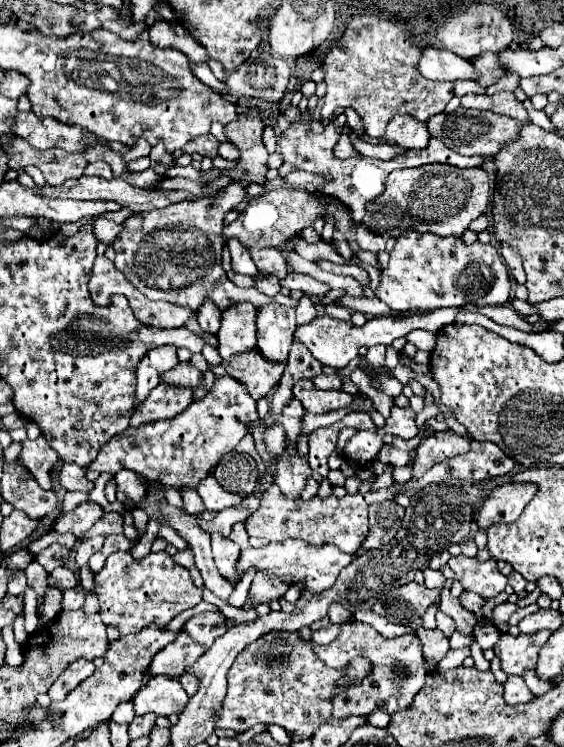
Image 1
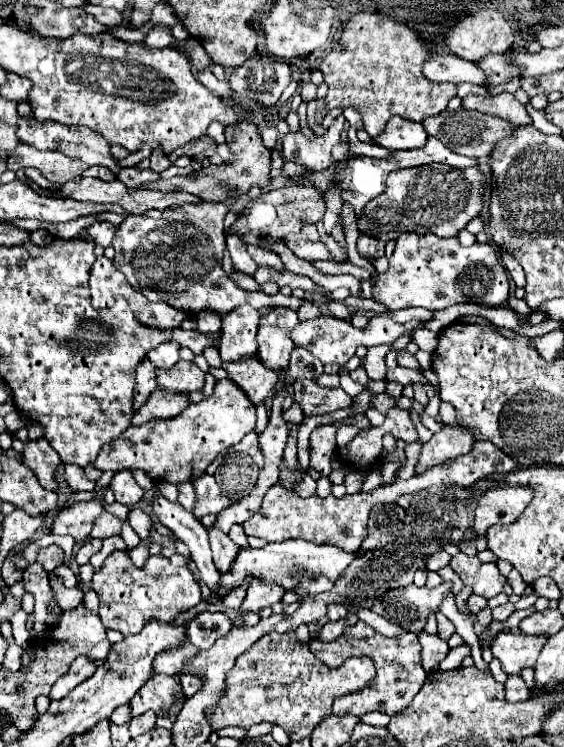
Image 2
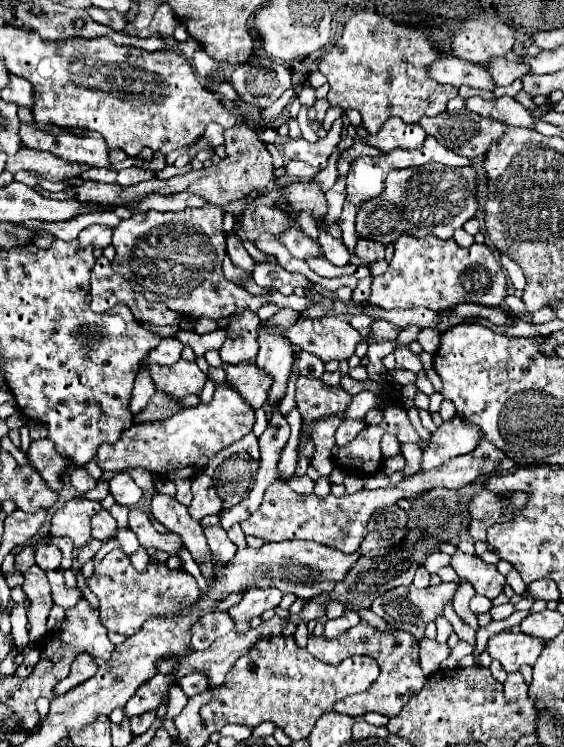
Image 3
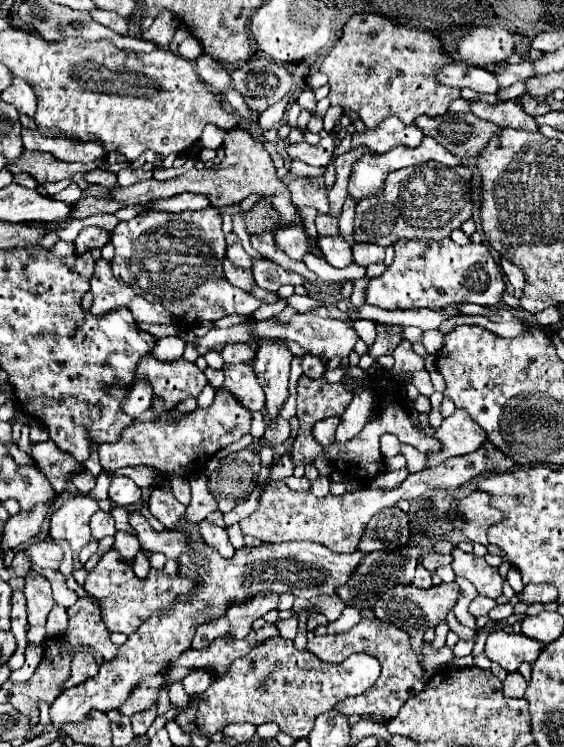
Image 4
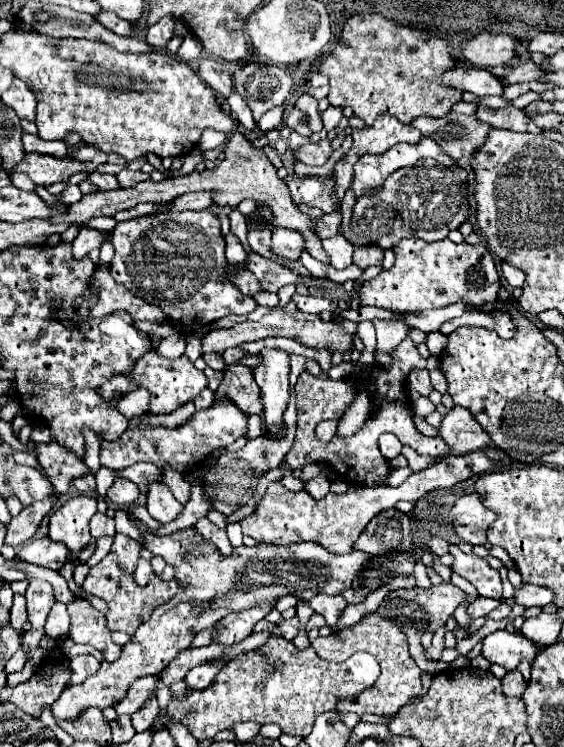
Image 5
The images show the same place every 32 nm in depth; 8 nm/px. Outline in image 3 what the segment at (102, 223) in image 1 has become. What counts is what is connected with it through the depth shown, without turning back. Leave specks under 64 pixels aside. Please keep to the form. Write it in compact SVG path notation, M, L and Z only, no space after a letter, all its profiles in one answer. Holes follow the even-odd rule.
M88 226L80 232L78 236L78 244L84 246L98 246L98 248L106 248L112 240L112 228L106 226Z

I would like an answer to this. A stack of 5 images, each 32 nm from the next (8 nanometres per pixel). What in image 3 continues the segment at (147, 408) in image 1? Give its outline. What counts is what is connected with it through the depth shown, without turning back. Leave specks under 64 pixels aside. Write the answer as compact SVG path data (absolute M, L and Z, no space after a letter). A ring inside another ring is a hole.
M156 392L144 412L134 416L134 422L152 422L152 420L162 420L170 418L180 410L180 400L170 400L162 392Z

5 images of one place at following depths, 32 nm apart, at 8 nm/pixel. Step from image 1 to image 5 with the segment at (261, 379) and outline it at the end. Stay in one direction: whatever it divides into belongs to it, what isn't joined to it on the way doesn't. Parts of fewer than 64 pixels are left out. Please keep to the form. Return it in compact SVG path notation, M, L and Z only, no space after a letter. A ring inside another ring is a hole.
M232 364L226 368L224 380L214 392L212 404L216 404L216 400L222 400L222 398L232 400L232 404L236 404L236 408L244 410L244 414L248 416L262 412L260 388L252 376L252 370L248 370L246 366Z

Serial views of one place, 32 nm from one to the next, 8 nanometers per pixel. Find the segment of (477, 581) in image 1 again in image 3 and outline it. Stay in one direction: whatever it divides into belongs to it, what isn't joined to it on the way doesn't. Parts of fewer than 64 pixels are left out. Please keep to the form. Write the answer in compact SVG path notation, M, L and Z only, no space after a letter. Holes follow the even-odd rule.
M456 550L450 566L460 578L468 580L476 588L478 594L488 596L488 598L496 598L502 592L502 586L506 582L504 576L496 570L496 566L486 564L476 554L464 554Z

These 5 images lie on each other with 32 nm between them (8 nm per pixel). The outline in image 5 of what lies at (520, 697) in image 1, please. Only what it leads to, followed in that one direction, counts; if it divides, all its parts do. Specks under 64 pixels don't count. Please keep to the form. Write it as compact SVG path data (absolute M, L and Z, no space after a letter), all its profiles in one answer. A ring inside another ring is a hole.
M518 670L506 672L506 676L502 678L502 692L506 696L518 696L520 698L524 688L526 688L526 682L524 682L524 678L522 678L522 674Z

